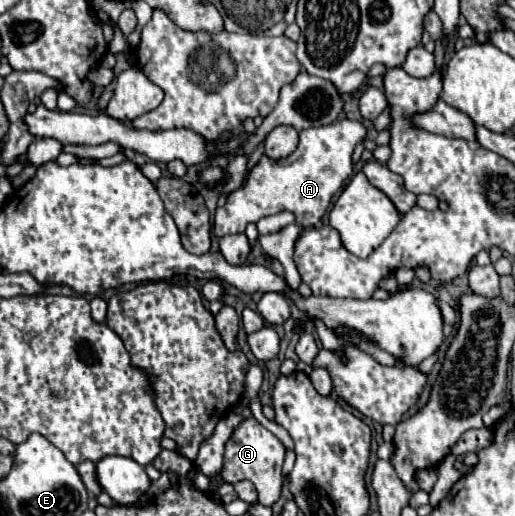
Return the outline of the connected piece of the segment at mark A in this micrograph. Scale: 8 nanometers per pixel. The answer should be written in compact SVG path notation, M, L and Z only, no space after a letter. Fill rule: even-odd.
M340 119L328 127L300 131L298 147L288 155L288 159L270 159L268 155L262 155L248 173L246 183L228 195L226 203L216 209L216 237L224 237L228 233L244 233L248 223L256 223L258 219L276 215L280 211L294 213L296 225L302 229L312 229L316 223L320 223L334 193L340 191L348 177L354 173L350 155L354 147L364 139L366 127L360 121Z

